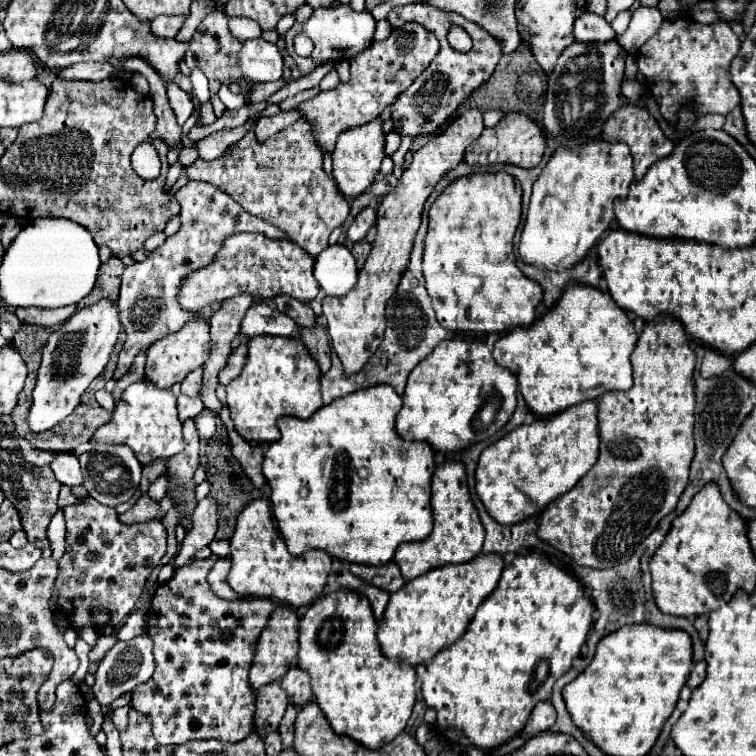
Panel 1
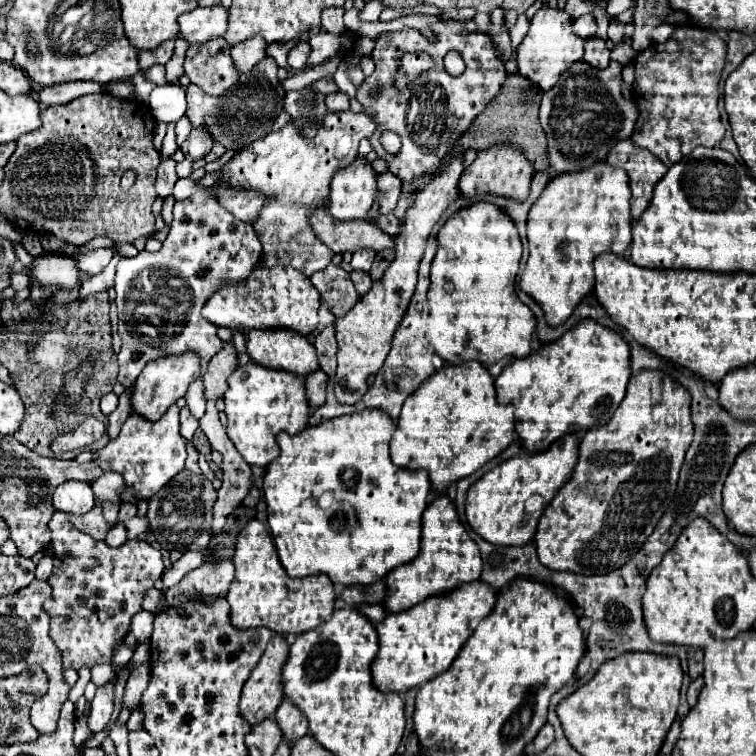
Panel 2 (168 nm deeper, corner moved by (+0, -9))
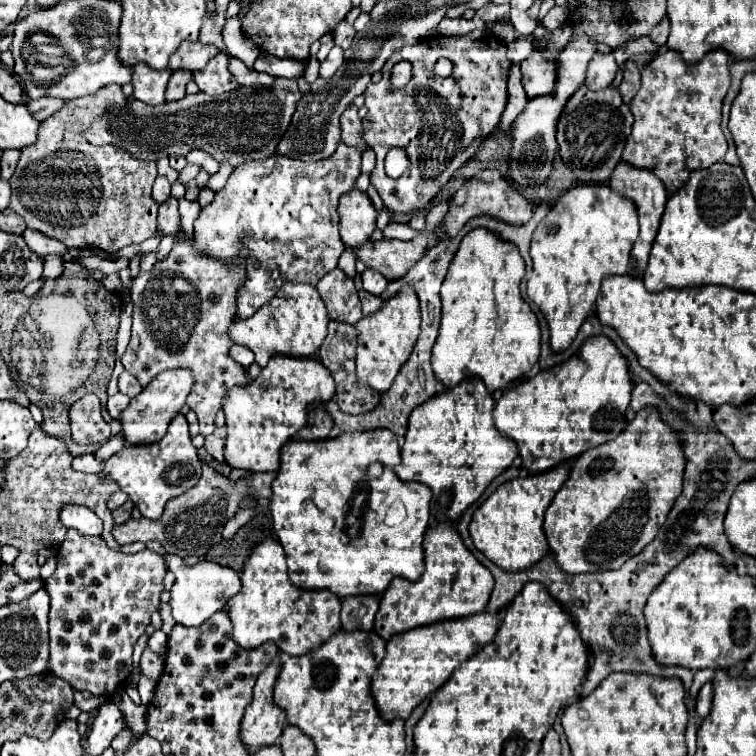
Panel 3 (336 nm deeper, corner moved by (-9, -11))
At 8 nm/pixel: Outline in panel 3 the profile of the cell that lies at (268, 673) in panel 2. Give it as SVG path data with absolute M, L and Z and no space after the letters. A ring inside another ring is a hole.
M275 657L273 663L259 675L253 689L253 701L241 719L241 741L249 755L255 755L261 747L277 745L277 739L283 733L285 713L275 707L271 699L271 687L275 685L279 669L281 663L279 657Z

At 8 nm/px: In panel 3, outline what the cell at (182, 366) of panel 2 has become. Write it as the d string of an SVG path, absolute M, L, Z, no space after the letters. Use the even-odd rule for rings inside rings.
M171 369L171 371L159 373L147 387L143 387L143 391L137 397L131 399L125 411L121 411L119 421L121 421L123 439L129 445L149 445L159 441L165 435L169 421L185 405L185 399L191 393L191 387L193 387L193 379L191 379L191 371L187 369Z

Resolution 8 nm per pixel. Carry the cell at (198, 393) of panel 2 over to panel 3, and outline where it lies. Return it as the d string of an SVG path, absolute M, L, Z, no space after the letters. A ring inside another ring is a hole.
M189 239L175 245L169 257L149 273L139 271L133 283L133 329L121 363L143 387L165 369L193 369L195 383L191 391L195 393L189 395L187 405L197 413L201 435L213 433L215 415L221 409L227 389L249 383L245 369L229 357L233 341L227 335L227 327L235 315L237 289L245 279L245 259L241 255L235 263L225 263L197 255L195 243Z

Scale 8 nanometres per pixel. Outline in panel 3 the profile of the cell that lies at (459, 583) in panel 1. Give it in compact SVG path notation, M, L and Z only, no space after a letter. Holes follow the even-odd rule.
M485 611L465 619L449 619L435 625L415 627L395 635L387 643L387 655L371 681L371 695L375 699L375 707L379 707L379 715L387 721L407 719L427 695L433 695L451 677L457 665L467 661L487 643L493 643L495 633L497 615L489 615Z

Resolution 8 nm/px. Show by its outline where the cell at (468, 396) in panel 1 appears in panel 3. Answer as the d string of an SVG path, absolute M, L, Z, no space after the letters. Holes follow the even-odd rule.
M471 377L431 397L409 417L401 463L395 473L403 481L419 481L431 489L431 515L437 523L455 523L517 457L515 443L501 437L493 425L493 405L495 401L483 381Z

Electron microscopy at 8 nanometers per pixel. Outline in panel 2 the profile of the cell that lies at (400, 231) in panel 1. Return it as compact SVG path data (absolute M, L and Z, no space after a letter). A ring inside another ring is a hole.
M458 153L448 161L448 165L430 177L430 181L414 193L414 203L406 209L400 233L392 237L394 241L394 261L384 271L382 279L374 281L370 291L358 299L358 303L344 315L336 317L336 341L338 341L338 371L334 377L334 395L340 403L356 403L366 393L366 379L372 373L378 373L392 343L392 335L410 303L410 297L416 287L418 263L422 259L426 239L444 213L444 209L460 195L458 179L464 171L464 153Z

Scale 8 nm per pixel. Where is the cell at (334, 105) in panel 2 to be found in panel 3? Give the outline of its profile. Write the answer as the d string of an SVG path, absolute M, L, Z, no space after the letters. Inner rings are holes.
M351 105L345 115L341 117L341 129L343 129L343 143L347 145L357 145L361 149L367 149L367 145L363 143L363 133L361 133L361 119L357 115L357 107Z

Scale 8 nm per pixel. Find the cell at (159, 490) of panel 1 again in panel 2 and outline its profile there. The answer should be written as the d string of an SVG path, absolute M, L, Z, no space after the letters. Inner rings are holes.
M144 515L144 517L134 517L134 519L126 521L124 525L128 529L128 539L136 539L140 533L144 533L148 529L150 523L148 523L148 517Z

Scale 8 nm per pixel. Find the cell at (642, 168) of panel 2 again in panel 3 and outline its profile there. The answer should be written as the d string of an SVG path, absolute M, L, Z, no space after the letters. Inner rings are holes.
M623 161L615 167L615 171L611 175L611 181L609 181L609 187L615 193L631 199L635 209L637 209L641 233L639 233L639 239L635 241L635 245L631 249L631 269L629 269L629 273L635 275L635 277L643 277L645 267L647 267L647 259L649 259L649 251L651 251L651 245L653 245L657 229L659 229L659 221L661 221L661 215L663 215L665 205L667 205L667 191L663 187L663 183L659 183L659 179L651 171L631 167L631 165L623 163Z

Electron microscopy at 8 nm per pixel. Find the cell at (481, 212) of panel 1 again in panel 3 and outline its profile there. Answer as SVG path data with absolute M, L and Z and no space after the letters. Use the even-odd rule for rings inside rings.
M473 229L471 235L467 235L459 251L455 253L455 259L449 267L447 279L441 287L441 301L443 301L443 317L439 327L439 337L433 347L431 355L431 367L435 377L445 385L445 389L451 389L459 385L465 377L479 377L483 379L485 387L489 391L505 391L511 387L513 381L525 377L533 365L539 359L539 323L531 307L523 301L519 283L525 275L525 263L513 243L507 243L499 239L495 233L489 233L485 229Z

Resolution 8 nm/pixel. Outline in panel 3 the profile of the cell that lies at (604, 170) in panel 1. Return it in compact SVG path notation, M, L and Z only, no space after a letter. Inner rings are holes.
M593 183L567 189L539 223L529 247L533 275L527 281L527 295L539 305L549 323L549 343L555 353L573 343L579 327L593 313L603 277L629 271L631 247L637 235L639 223L633 203L615 195L609 185Z

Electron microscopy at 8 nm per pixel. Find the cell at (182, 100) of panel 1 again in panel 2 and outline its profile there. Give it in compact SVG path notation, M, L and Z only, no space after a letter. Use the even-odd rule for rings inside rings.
M168 125L168 133L166 133L166 137L164 137L162 151L160 151L160 155L162 155L162 157L168 157L168 155L172 155L172 153L178 149L178 143L176 143L176 131L174 131L174 127L176 127L176 125Z

